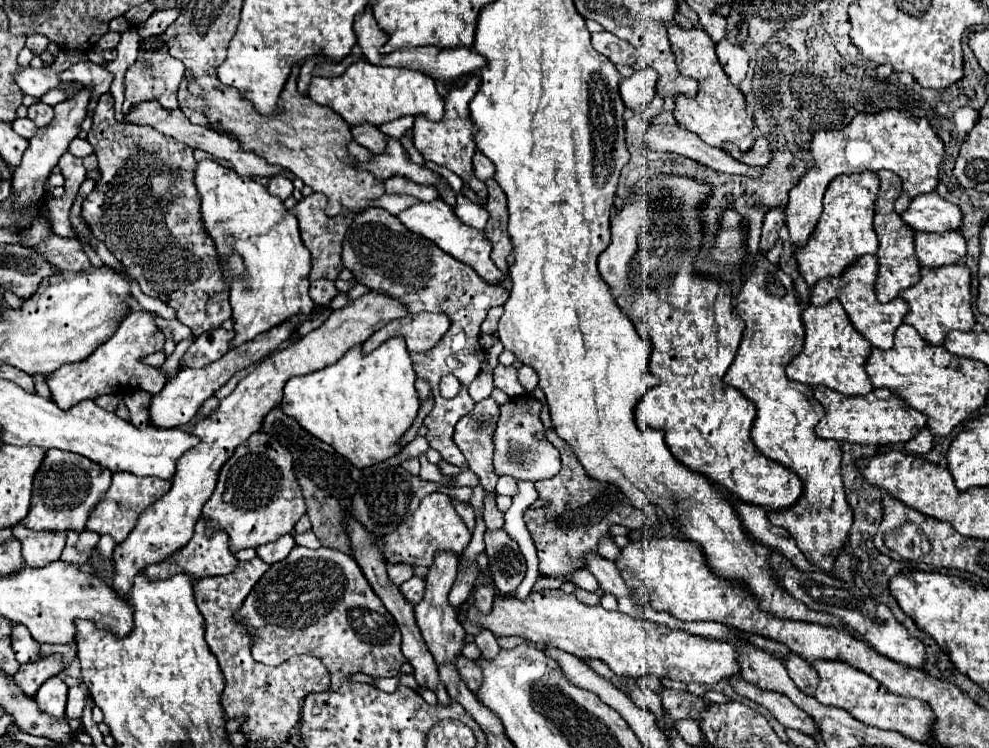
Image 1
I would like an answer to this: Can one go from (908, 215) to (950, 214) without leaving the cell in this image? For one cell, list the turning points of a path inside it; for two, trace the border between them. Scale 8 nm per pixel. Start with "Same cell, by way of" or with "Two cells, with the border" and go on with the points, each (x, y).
Same cell, by way of (927, 224)

